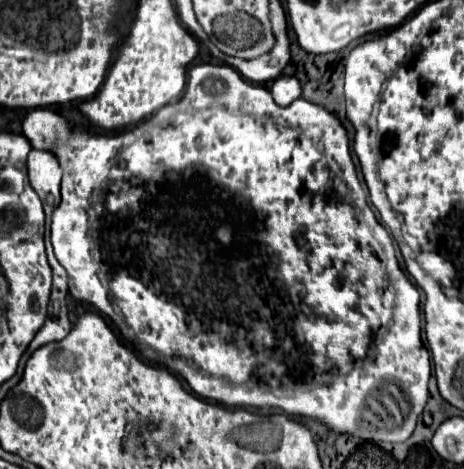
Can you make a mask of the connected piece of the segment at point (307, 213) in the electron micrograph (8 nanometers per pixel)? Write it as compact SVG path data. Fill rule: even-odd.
M202 63L193 66L193 68L189 68L189 80L187 80L187 90L185 90L185 98L183 98L183 100L179 100L177 104L165 106L165 110L159 110L153 118L149 118L149 120L145 120L145 122L141 122L141 124L137 124L133 130L127 130L127 132L123 132L123 134L119 134L119 136L114 136L112 134L94 136L77 125L75 125L75 128L71 128L61 116L57 116L57 114L51 112L51 110L31 110L31 112L27 114L27 118L25 118L25 122L23 122L23 134L29 138L29 142L31 142L33 148L55 152L55 156L57 156L57 160L59 160L59 164L61 164L61 168L63 168L63 182L61 182L61 196L63 196L63 198L61 198L61 204L57 206L57 210L55 210L55 214L53 214L53 224L51 224L51 244L53 244L53 248L55 248L55 256L57 256L59 264L61 264L61 266L67 270L67 274L69 274L69 292L71 292L71 296L77 298L77 300L81 300L81 302L87 302L87 304L95 306L97 310L101 310L103 314L107 314L107 316L113 320L113 324L121 330L121 334L123 334L129 342L133 342L135 348L137 348L143 356L149 356L149 354L151 354L151 360L153 360L153 362L157 362L159 358L165 360L165 362L167 362L167 360L169 360L169 362L175 362L175 372L181 374L181 376L189 382L189 386L191 386L199 396L209 398L209 400L215 400L215 402L221 402L221 404L225 404L225 406L271 406L271 408L283 410L285 414L299 414L299 416L309 416L309 418L321 420L321 422L327 424L331 430L337 430L337 432L349 432L351 436L365 438L365 440L375 440L375 442L377 442L377 440L383 440L383 442L405 442L405 440L413 434L415 424L417 424L417 418L419 418L419 414L423 412L425 402L427 402L427 396L429 396L429 392L427 392L427 382L429 382L432 371L430 352L423 346L421 340L421 322L423 322L423 314L421 314L420 306L421 294L420 290L415 288L415 284L411 284L409 278L399 270L392 236L387 232L387 229L376 220L373 211L367 203L366 193L357 177L355 164L353 164L353 160L351 160L347 132L345 132L345 128L341 126L341 122L339 122L333 114L329 114L325 108L321 108L321 106L317 106L317 104L311 104L311 102L307 102L307 100L295 100L291 106L281 108L281 106L275 104L275 100L273 100L273 96L269 94L269 90L265 90L262 85L256 84L256 86L254 86L253 84L248 83L237 70L229 65ZM113 162L115 162L117 170L121 170L117 176L113 176L115 186L109 188L109 190L105 192L105 196L103 196L99 202L95 202L95 206L93 206L97 212L101 210L99 216L103 218L103 244L97 244L97 246L95 246L95 244L91 244L91 242L87 240L87 222L89 222L89 214L87 214L87 212L89 212L89 206L93 204L93 200L97 200L97 198L101 196L101 188L103 188L103 184L109 180L111 168L115 168ZM365 396L367 396L367 410L369 410L371 406L377 406L378 408L379 400L381 404L383 404L389 412L393 412L393 414L399 412L399 408L405 406L405 400L411 404L411 410L409 410L407 418L403 418L401 424L397 422L397 428L393 428L393 430L387 430L387 432L357 432L361 420L363 420L363 418L365 418L365 420L369 418L369 414L365 414Z

